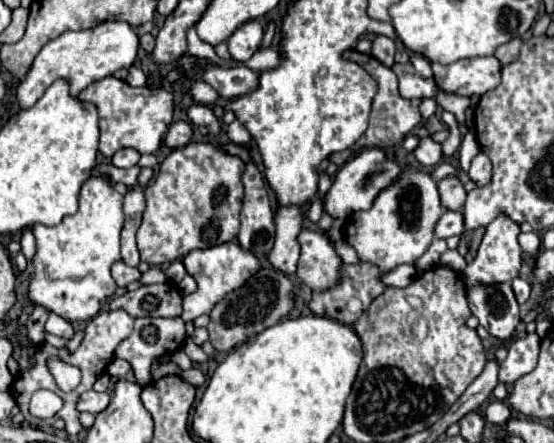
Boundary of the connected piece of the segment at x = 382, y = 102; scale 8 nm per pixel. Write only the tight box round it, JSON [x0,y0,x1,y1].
[329,51,423,167]

